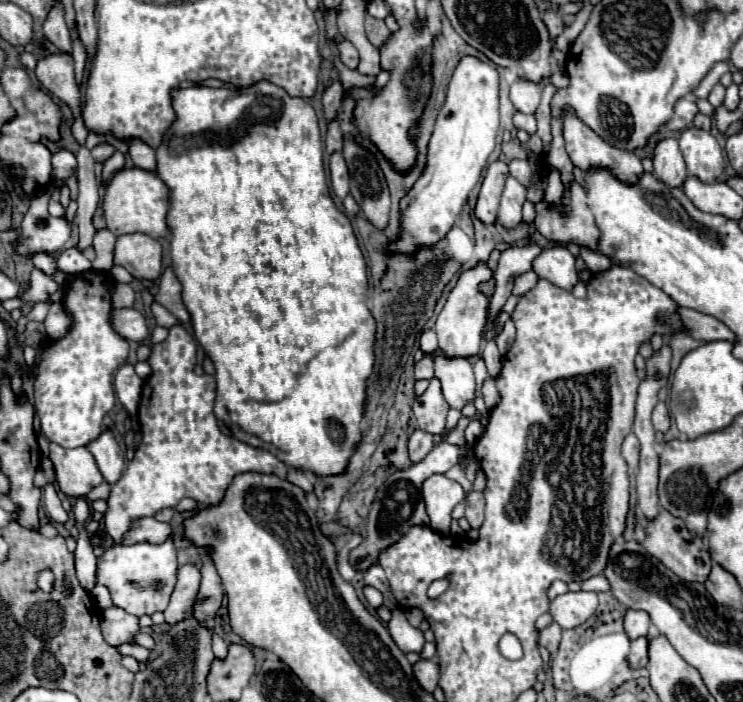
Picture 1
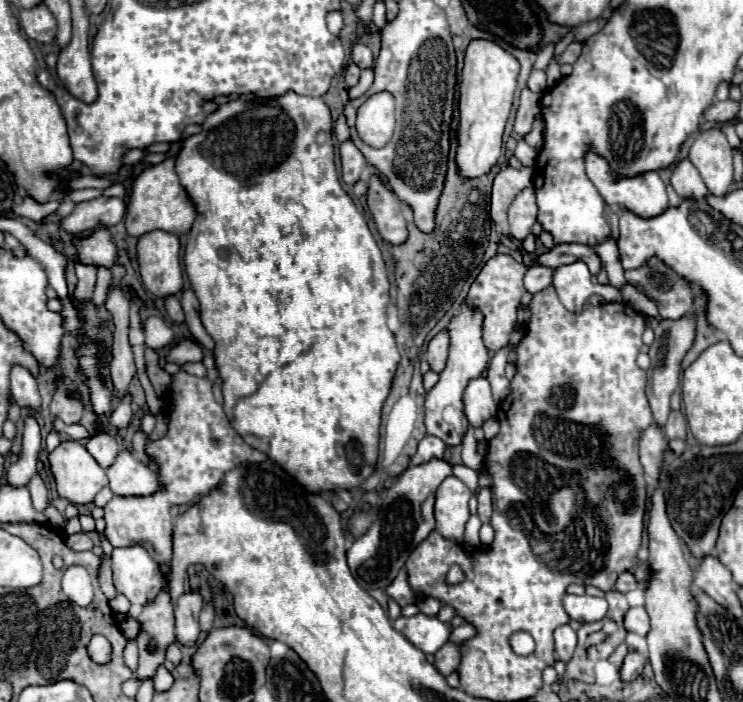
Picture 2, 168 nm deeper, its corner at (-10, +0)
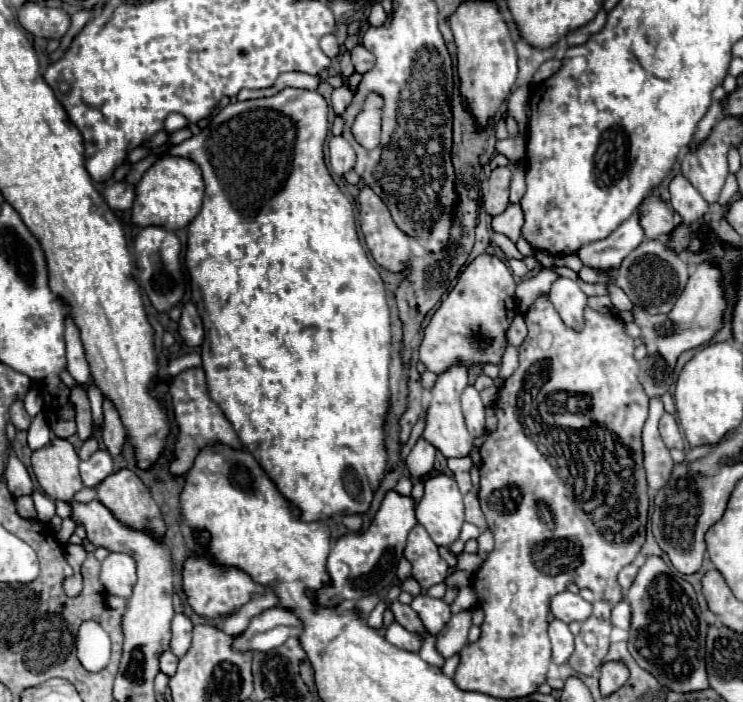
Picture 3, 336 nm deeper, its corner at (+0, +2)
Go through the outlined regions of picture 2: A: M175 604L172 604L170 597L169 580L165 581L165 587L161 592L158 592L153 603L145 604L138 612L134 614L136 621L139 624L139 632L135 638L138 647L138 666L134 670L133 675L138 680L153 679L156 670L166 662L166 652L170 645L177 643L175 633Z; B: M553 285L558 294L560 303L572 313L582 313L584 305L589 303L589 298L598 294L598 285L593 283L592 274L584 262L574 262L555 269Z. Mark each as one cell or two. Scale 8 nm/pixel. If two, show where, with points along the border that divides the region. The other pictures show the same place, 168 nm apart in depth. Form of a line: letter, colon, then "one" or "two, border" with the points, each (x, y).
A: one
B: one

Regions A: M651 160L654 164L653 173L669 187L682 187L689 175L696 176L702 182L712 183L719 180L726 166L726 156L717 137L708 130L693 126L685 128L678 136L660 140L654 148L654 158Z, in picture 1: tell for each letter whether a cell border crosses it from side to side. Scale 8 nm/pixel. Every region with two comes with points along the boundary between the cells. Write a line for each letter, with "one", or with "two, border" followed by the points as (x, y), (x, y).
A: two, border (678, 136), (681, 156), (685, 163), (686, 171), (689, 174)

